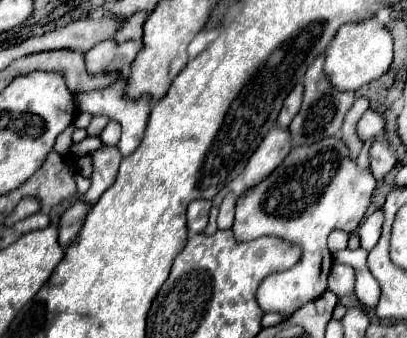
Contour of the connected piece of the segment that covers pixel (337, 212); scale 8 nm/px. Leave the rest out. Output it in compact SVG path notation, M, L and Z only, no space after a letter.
M327 137L309 147L293 149L279 169L251 191L239 195L233 223L237 241L251 241L269 235L301 247L301 259L291 269L267 275L263 285L259 285L257 303L265 313L281 311L289 317L327 289L327 275L333 263L327 249L327 235L333 229L345 229L351 233L359 225L371 203L375 185L377 181L373 183L371 171L359 171L349 159L345 143Z

